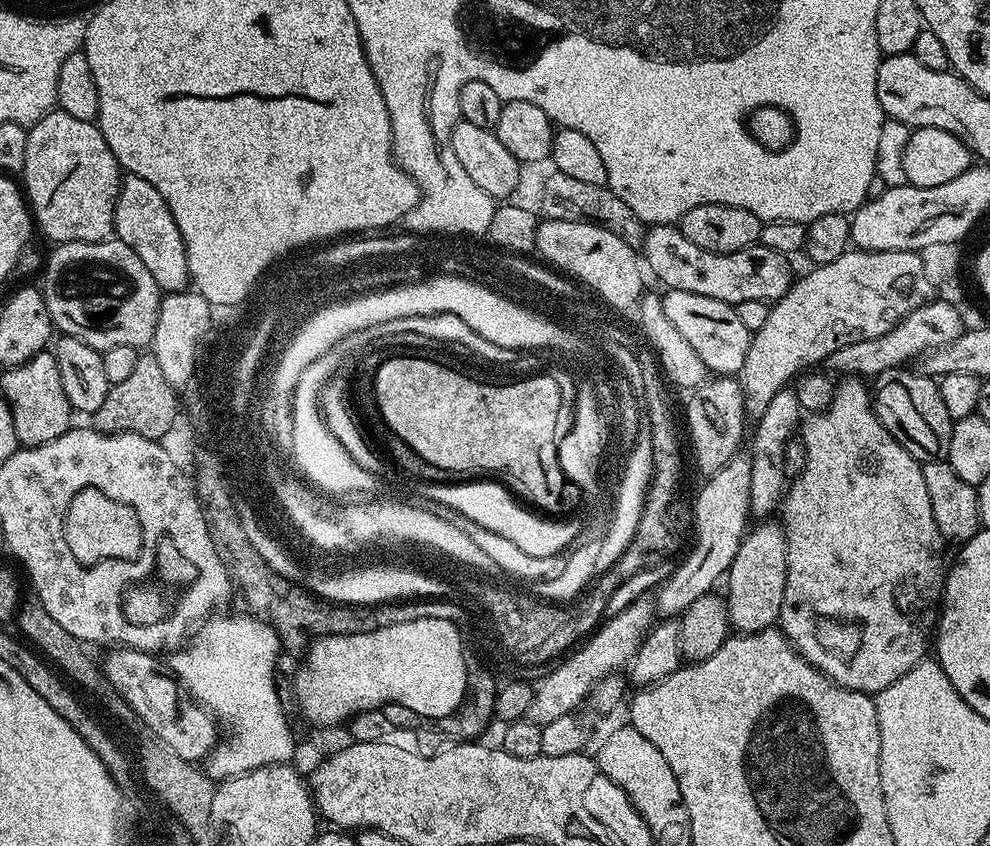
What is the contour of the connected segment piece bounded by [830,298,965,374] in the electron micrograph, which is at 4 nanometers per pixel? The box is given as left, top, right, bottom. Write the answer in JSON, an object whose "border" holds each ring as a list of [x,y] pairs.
{"border":[[[933,298],[927,304],[918,306],[910,314],[906,314],[906,318],[899,320],[886,334],[834,350],[830,358],[830,365],[832,364],[833,368],[831,371],[844,372],[840,374],[860,374],[860,371],[867,366],[868,360],[872,360],[873,373],[876,374],[885,372],[887,368],[899,368],[912,362],[908,360],[923,358],[927,352],[934,351],[938,346],[946,346],[954,342],[963,331],[965,326],[961,309],[948,305],[946,301],[939,298]]]}

